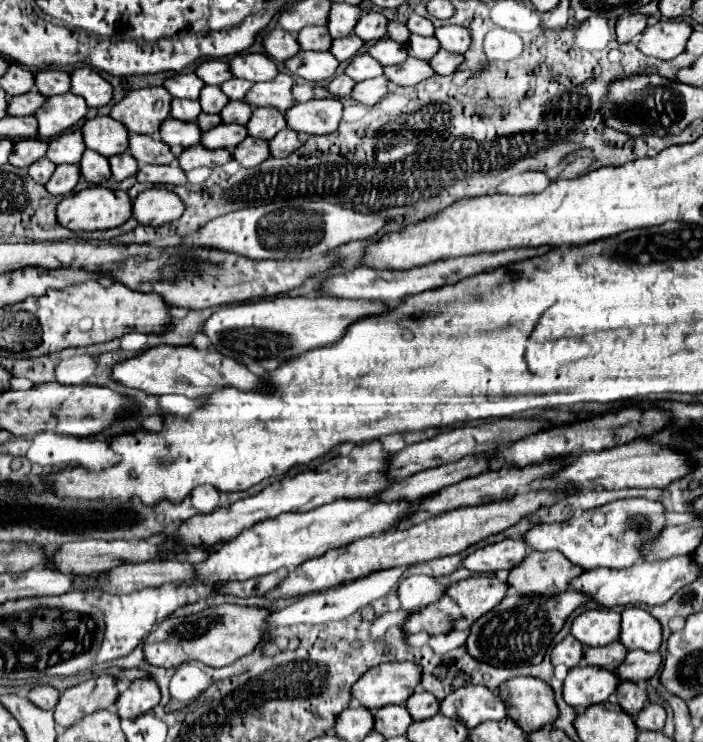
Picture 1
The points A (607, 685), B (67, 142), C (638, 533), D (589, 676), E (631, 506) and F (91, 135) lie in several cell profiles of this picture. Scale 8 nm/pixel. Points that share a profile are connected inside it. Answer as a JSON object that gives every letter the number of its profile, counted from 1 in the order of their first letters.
{"A":1,"B":2,"C":3,"D":1,"E":3,"F":4}

